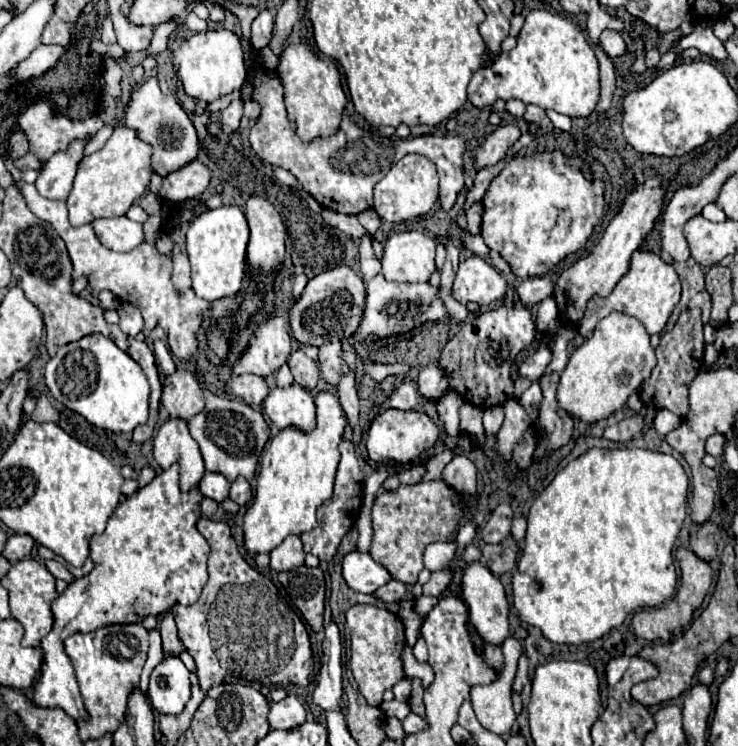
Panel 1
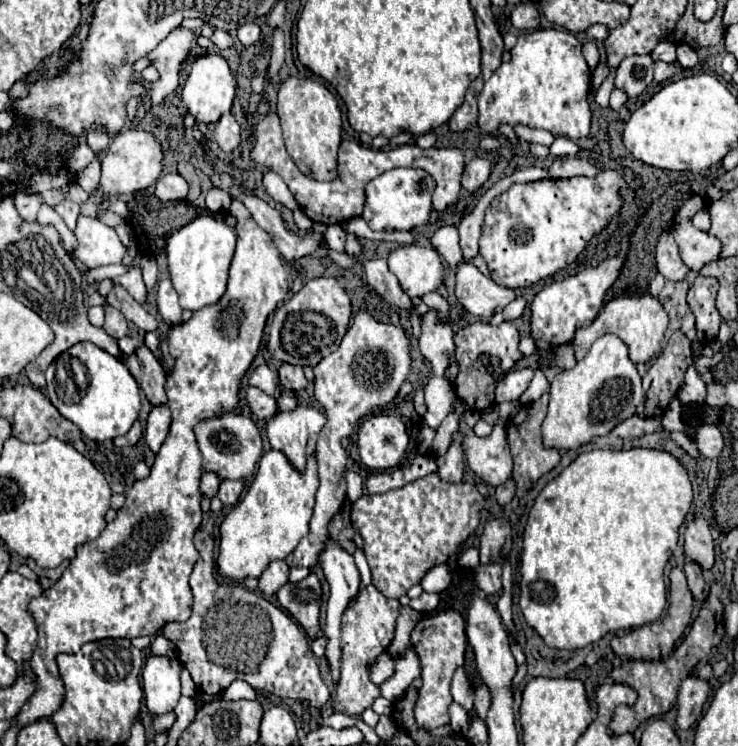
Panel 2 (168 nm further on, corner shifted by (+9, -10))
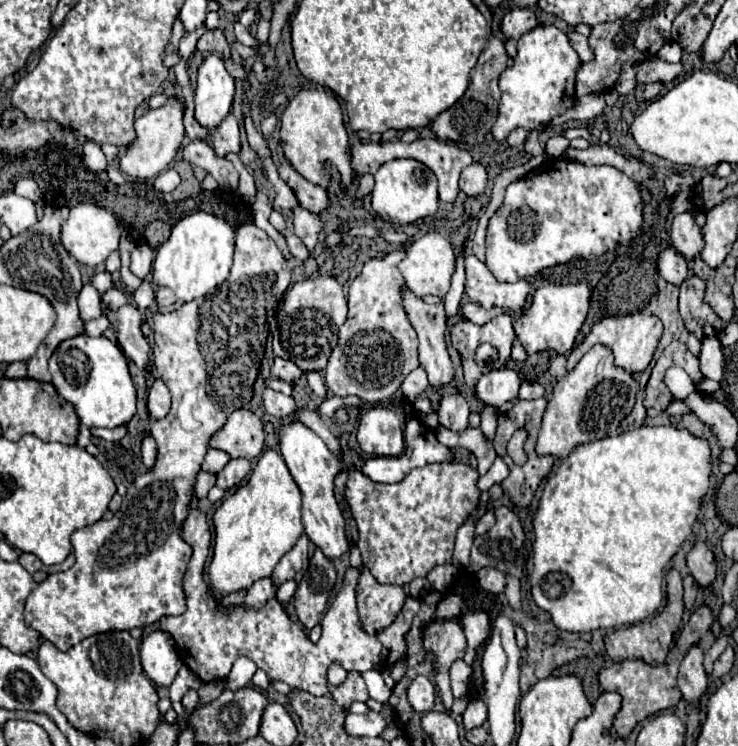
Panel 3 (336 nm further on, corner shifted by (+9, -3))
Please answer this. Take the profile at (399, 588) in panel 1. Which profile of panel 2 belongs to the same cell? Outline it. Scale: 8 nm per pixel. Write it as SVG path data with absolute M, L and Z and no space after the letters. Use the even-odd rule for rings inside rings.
M367 585L345 609L341 619L341 677L337 681L335 697L337 711L359 717L381 695L381 687L369 679L369 667L377 663L377 657L383 655L393 641L399 607L401 603L397 599L387 599L375 585Z

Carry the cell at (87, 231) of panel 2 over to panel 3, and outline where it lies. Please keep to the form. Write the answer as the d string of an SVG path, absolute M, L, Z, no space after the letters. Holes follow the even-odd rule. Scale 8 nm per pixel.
M83 202L83 204L77 204L75 208L71 208L69 218L61 226L61 244L63 244L63 248L77 262L93 266L93 268L101 266L105 262L105 258L113 250L117 250L119 236L121 236L121 226L119 226L117 218L111 212L107 212L105 208L99 208L91 202Z

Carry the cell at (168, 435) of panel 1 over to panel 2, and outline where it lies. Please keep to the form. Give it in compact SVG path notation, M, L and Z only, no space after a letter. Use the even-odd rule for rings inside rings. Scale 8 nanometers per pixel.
M167 405L153 407L145 427L145 439L153 453L159 453L159 447L165 443L171 429L171 411Z

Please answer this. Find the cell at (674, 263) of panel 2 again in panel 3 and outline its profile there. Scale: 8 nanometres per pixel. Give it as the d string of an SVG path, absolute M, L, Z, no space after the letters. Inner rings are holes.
M667 248L661 256L659 256L659 262L657 262L657 270L659 270L659 276L665 278L669 284L675 284L679 286L685 278L687 278L687 262L685 258L675 252L673 248Z

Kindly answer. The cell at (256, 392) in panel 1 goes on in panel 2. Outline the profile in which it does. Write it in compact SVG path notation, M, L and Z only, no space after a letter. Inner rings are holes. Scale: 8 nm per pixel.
M247 387L245 401L247 401L251 413L253 413L257 419L269 419L269 417L275 415L275 411L277 411L275 397L265 395L265 393L259 391L257 387Z

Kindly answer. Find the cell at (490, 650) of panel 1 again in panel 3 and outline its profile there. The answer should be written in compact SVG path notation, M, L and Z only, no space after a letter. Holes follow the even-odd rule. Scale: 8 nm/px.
M471 700L467 704L467 710L463 712L463 726L465 730L469 728L475 728L475 726L481 726L487 718L487 708L481 700Z

